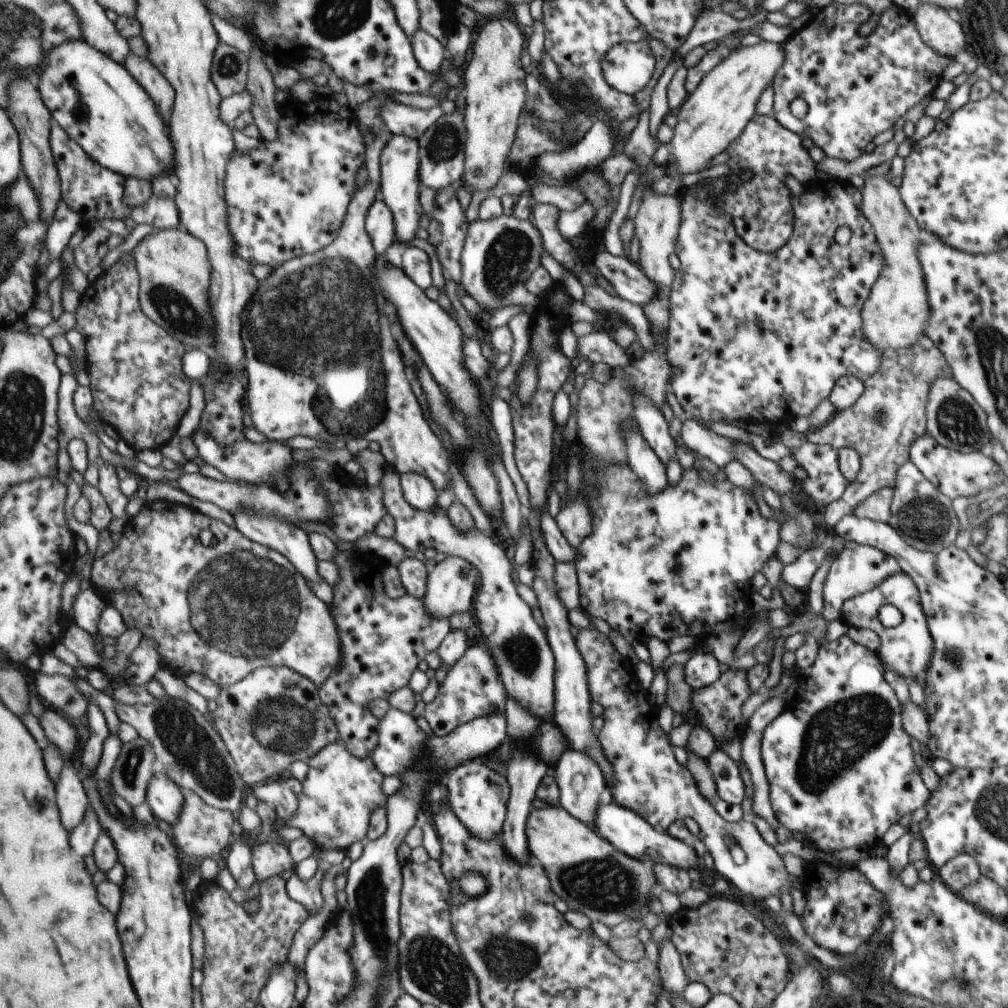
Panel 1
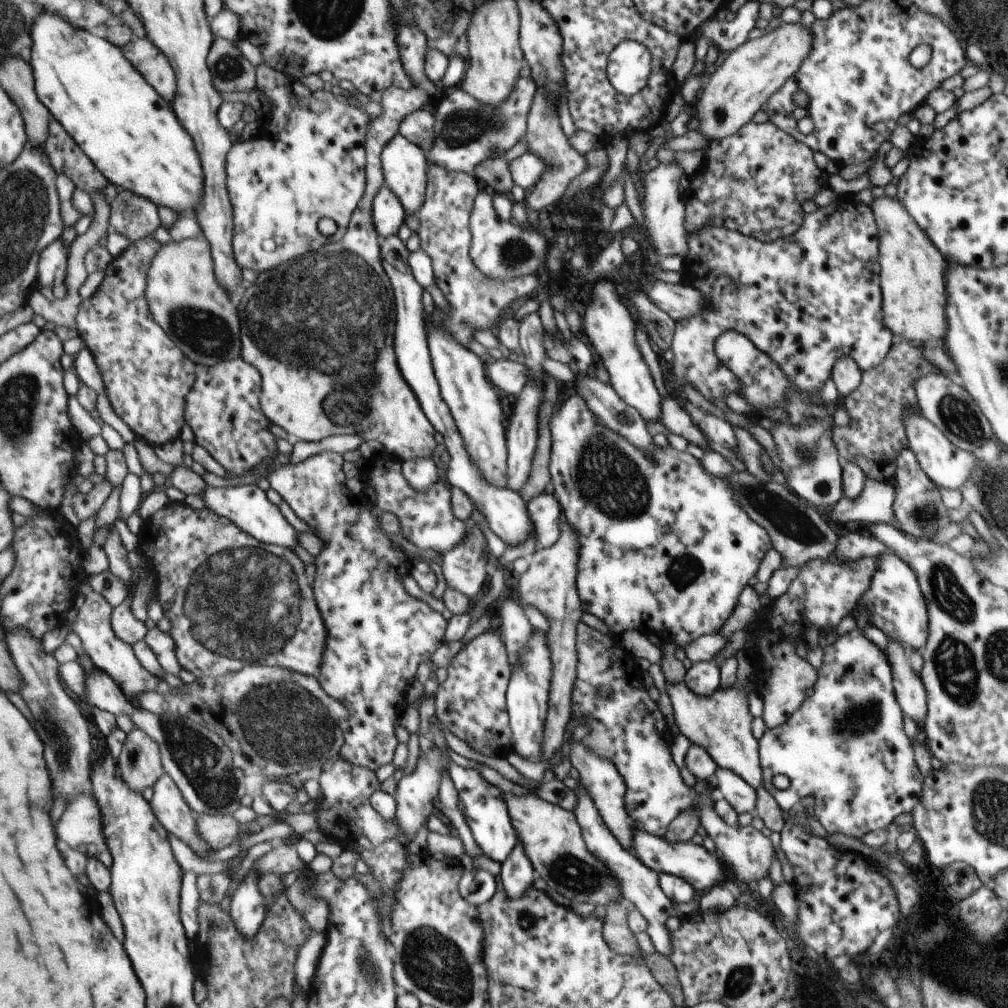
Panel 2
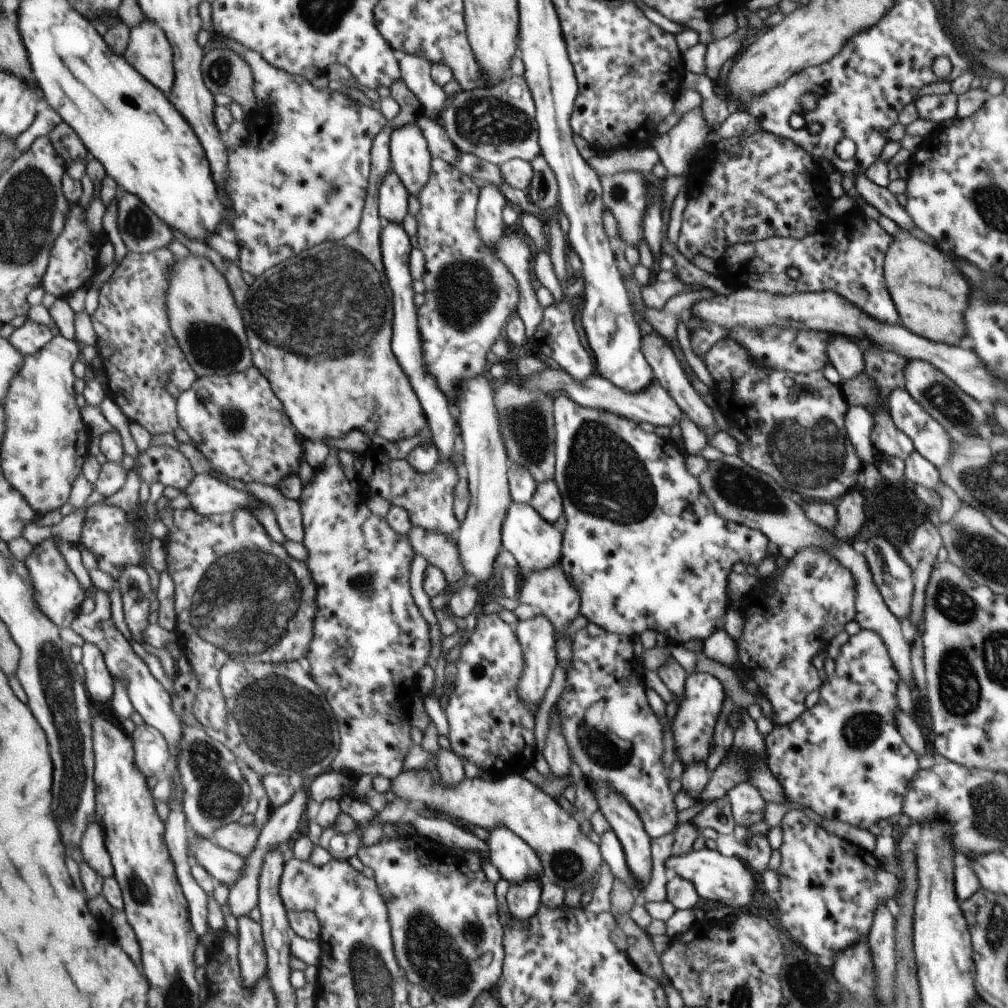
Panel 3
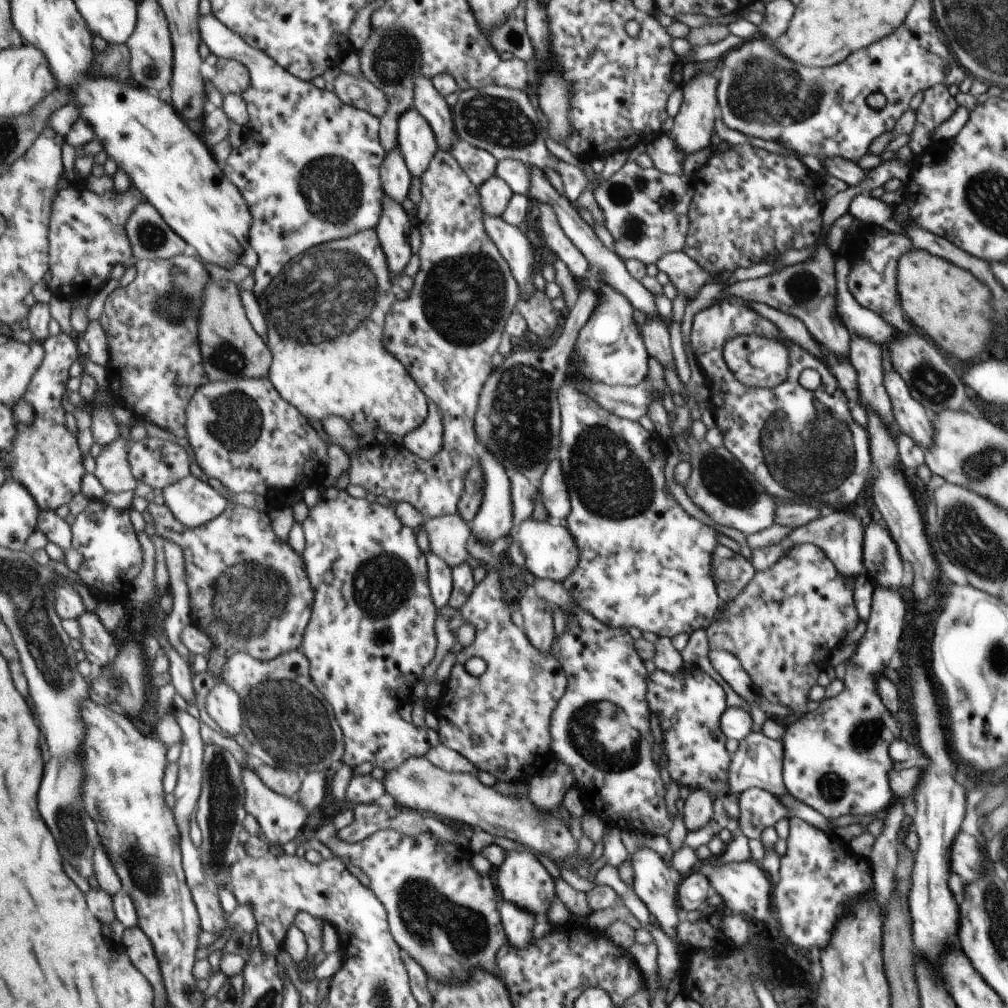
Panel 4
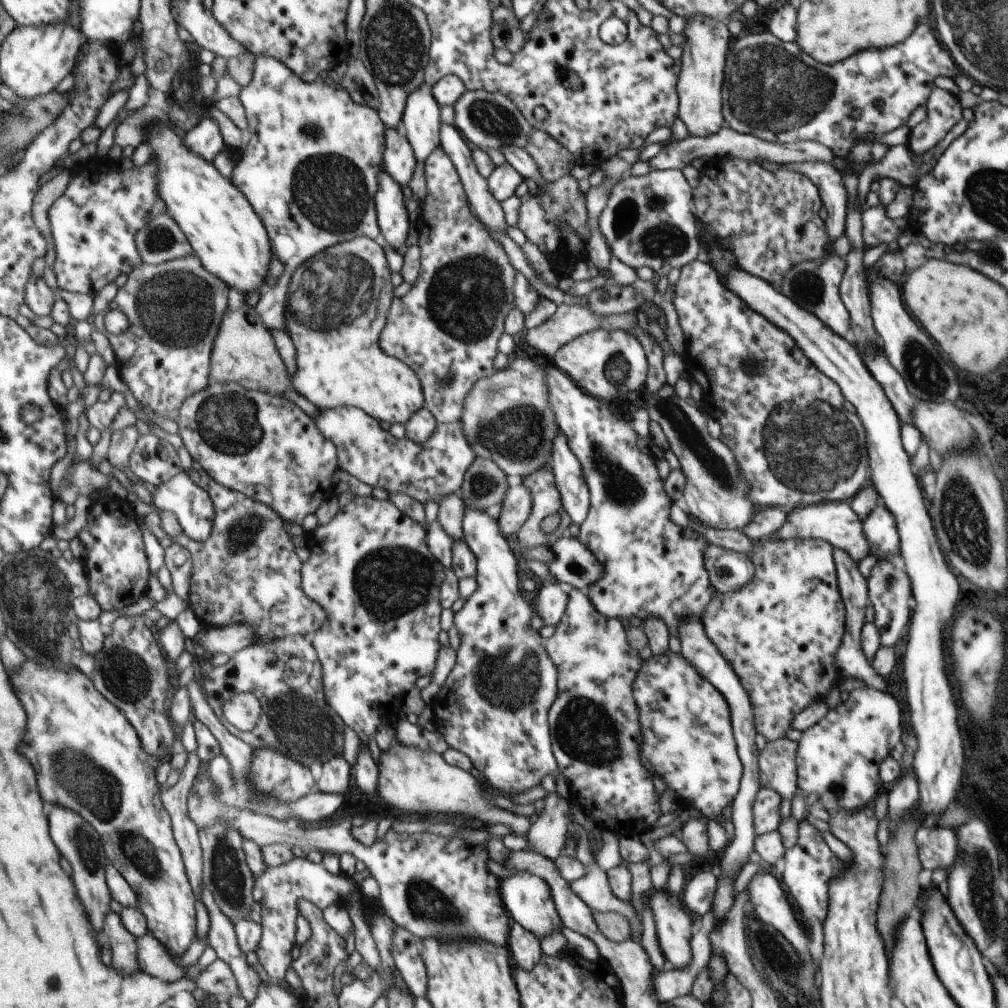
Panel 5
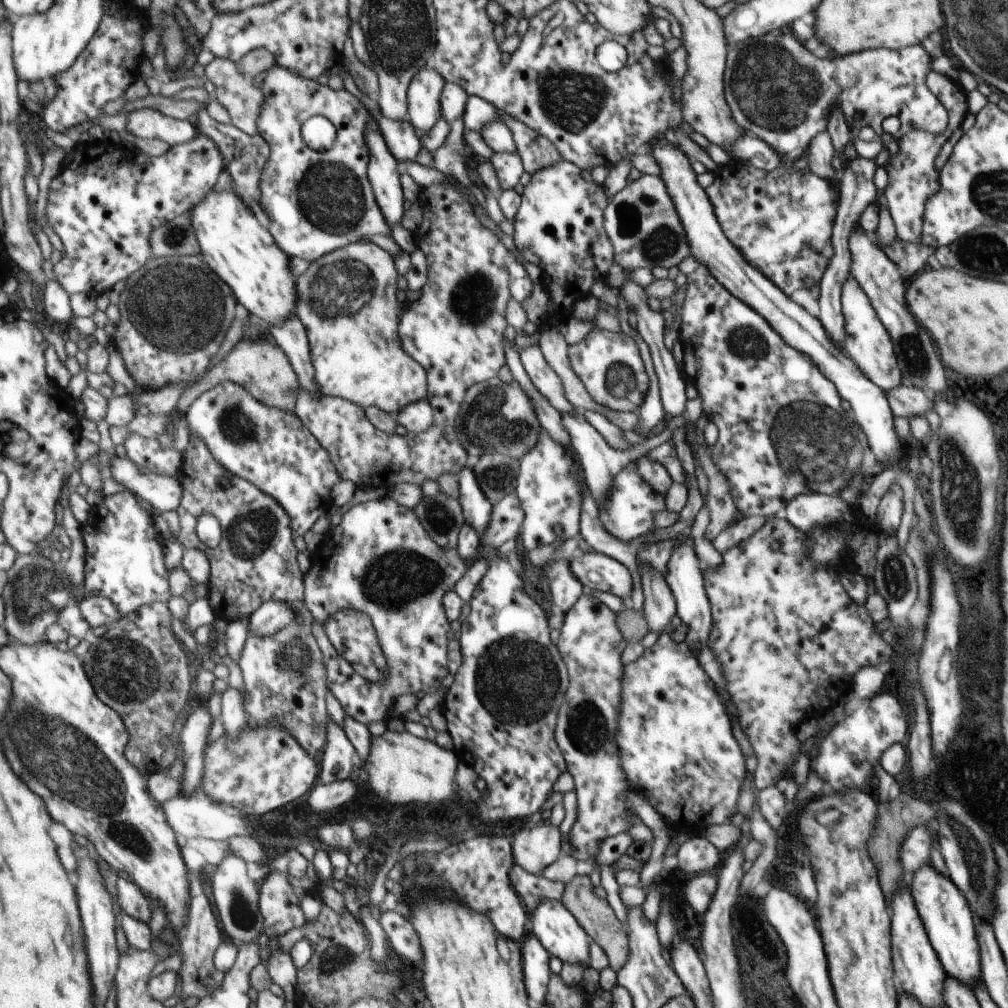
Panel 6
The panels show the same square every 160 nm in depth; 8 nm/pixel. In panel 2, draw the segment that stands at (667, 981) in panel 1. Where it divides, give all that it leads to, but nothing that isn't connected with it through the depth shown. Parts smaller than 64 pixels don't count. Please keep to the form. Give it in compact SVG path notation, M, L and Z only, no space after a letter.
M580 780L578 783L579 792L576 794L578 803L575 805L572 813L576 816L580 828L583 830L587 847L591 850L592 855L601 860L601 862L611 870L616 880L619 881L623 901L625 903L627 902L627 904L633 904L635 910L647 921L645 931L650 938L654 950L667 957L670 951L670 933L665 929L664 924L669 916L674 915L673 902L671 902L659 888L658 873L647 868L635 855L631 854L631 852L627 852L617 842L617 839L609 832L603 819L599 816L584 785Z

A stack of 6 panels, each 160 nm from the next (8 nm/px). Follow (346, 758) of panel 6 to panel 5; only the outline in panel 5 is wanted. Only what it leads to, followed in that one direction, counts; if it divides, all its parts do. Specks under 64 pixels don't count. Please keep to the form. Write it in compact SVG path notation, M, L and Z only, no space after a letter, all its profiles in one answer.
M339 754L324 764L318 778L318 790L326 793L343 793L349 790L353 779L351 763L346 756Z

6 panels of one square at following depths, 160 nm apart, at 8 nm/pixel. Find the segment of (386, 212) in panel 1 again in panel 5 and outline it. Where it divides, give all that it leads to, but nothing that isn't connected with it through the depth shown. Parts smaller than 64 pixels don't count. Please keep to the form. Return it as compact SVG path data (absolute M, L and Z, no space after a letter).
M387 128L384 170L392 174L402 186L409 186L417 166L417 160L413 145L402 128Z

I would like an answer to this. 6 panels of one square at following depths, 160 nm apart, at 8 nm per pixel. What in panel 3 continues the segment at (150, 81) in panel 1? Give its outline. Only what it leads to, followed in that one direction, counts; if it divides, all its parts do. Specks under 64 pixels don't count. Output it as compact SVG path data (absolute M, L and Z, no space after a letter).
M143 20L131 29L130 43L124 57L147 80L169 94L175 86L174 48L161 26L153 20Z

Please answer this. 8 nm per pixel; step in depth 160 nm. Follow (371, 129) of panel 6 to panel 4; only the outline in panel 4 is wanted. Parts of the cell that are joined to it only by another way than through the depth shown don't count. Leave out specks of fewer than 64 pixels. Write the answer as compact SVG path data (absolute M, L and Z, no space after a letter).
M387 194L384 196L383 208L380 223L375 229L388 256L391 276L404 274L405 267L412 259L413 250L409 244L409 234L411 226L415 226L416 222L411 221L400 202Z

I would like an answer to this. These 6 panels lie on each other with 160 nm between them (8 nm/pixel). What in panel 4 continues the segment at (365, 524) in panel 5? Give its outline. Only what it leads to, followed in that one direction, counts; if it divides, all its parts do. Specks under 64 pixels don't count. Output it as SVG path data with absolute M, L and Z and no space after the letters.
M334 486L323 491L323 501L315 508L309 510L307 519L302 523L306 534L306 549L302 554L306 571L312 582L312 587L316 592L316 602L313 607L312 619L309 621L308 630L304 636L301 650L306 654L311 664L312 679L316 687L325 695L329 704L333 705L336 719L339 721L344 731L344 741L346 751L344 762L353 768L370 762L373 767L377 766L387 771L399 768L407 759L425 756L432 748L442 740L437 731L426 728L419 728L410 722L405 722L399 714L401 706L411 700L415 684L421 680L425 668L435 660L437 652L437 632L435 632L435 620L437 620L436 601L432 597L430 587L428 557L421 552L415 530L405 527L400 516L396 513L396 508L391 508L383 500L374 497L364 497L362 499L353 498L347 492L337 490Z

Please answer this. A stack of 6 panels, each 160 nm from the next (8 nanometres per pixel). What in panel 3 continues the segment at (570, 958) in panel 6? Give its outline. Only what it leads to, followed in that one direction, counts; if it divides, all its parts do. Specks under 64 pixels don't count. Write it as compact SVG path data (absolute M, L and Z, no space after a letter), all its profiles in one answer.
M497 827L489 831L489 839L484 841L488 846L486 860L495 866L500 878L505 879L509 885L518 885L530 879L537 882L539 886L545 882L540 857L529 848L528 844L525 844L524 840L521 840L520 836L505 827Z

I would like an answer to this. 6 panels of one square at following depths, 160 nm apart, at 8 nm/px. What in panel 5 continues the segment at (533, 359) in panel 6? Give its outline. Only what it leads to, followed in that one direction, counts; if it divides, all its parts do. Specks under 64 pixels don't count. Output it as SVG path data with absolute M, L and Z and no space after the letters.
M546 366L542 372L547 402L555 424L567 438L571 452L574 452L581 465L590 496L588 513L579 524L576 539L587 545L602 564L602 576L585 590L596 612L612 619L636 616L641 622L645 617L659 617L667 628L677 628L693 615L703 620L707 604L711 603L712 596L718 591L709 582L712 568L711 561L707 561L705 556L707 543L703 535L671 522L668 515L671 508L669 496L661 488L653 460L639 452L635 444L635 430L625 418L621 419L611 412L611 405L585 393L560 369Z

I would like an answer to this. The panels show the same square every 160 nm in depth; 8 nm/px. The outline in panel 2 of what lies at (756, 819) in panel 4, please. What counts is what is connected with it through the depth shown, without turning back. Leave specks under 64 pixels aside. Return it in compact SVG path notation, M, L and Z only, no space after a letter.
M715 768L712 781L717 795L737 814L749 813L756 805L756 790L727 768Z

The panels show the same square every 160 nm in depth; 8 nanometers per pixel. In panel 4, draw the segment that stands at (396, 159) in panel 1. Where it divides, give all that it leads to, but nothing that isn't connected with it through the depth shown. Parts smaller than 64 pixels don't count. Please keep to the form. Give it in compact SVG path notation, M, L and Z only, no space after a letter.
M415 106L400 118L398 141L413 176L421 179L441 148L432 125Z

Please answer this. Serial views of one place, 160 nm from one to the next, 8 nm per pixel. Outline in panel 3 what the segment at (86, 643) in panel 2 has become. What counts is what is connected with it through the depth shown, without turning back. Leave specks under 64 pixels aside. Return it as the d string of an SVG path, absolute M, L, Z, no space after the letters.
M56 538L56 545L66 558L71 570L75 572L75 576L79 582L84 586L87 594L95 600L95 608L89 614L81 613L77 620L73 621L72 630L80 635L85 642L90 642L99 646L103 650L107 666L111 674L115 678L127 678L128 687L127 694L136 710L136 712L145 720L147 724L154 726L157 730L163 733L167 739L172 761L172 769L180 774L180 760L182 757L182 741L184 737L184 720L179 716L178 711L174 709L173 699L169 696L169 692L163 688L163 684L151 674L147 662L133 650L133 646L129 644L129 640L119 632L119 628L115 626L113 620L113 612L111 612L111 602L107 598L105 591L101 591L94 586L90 572L84 565L82 559L82 550L78 542L69 542L65 538Z

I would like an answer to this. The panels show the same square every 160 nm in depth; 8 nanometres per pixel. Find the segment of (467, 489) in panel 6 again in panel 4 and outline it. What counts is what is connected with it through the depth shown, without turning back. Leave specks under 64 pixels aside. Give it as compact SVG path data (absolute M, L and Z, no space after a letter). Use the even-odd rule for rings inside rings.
M472 537L467 545L469 557L485 569L485 576L479 584L474 585L470 595L457 609L476 631L472 644L463 647L456 654L450 675L443 684L443 689L451 696L451 702L447 710L437 711L438 717L447 720L447 724L441 726L441 743L464 756L476 771L488 772L497 781L527 784L531 778L536 778L537 772L541 772L550 760L549 715L567 687L567 680L552 653L545 654L537 650L529 642L525 632L511 624L507 606L501 600L500 560L503 554L495 554L491 547L491 543L475 541ZM473 656L481 657L486 664L484 673L478 677L469 675L463 667L465 661Z

